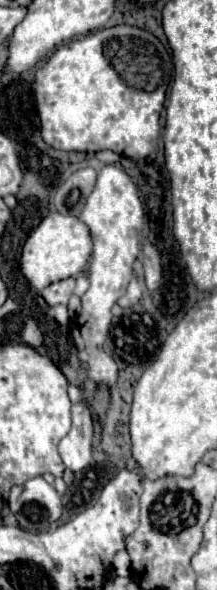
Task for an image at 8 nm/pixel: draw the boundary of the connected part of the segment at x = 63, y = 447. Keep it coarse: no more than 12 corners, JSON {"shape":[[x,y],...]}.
{"shape":[[84,402],[72,406],[72,428],[60,456],[72,472],[92,460],[92,416]]}

